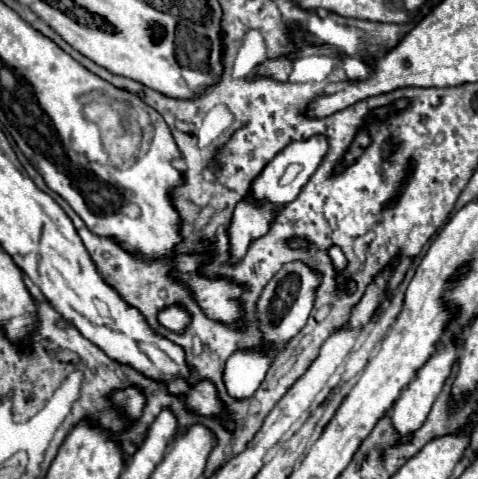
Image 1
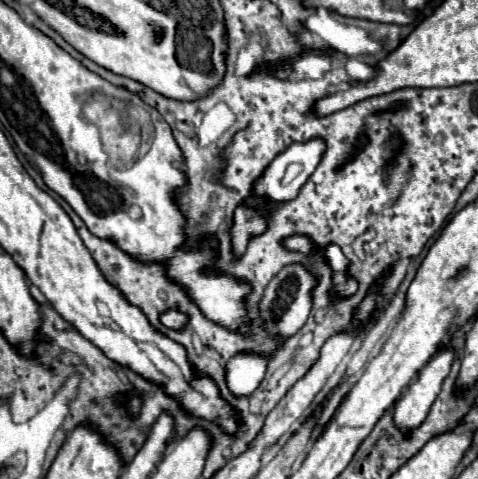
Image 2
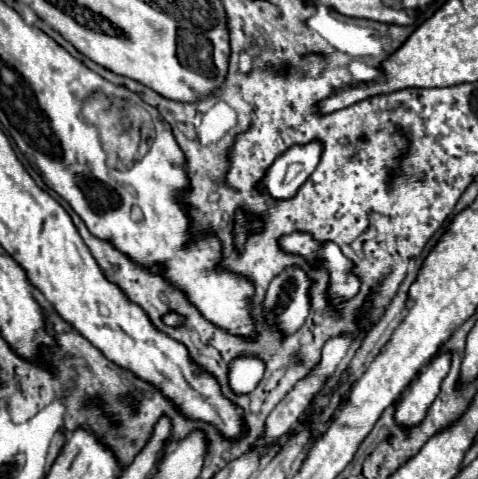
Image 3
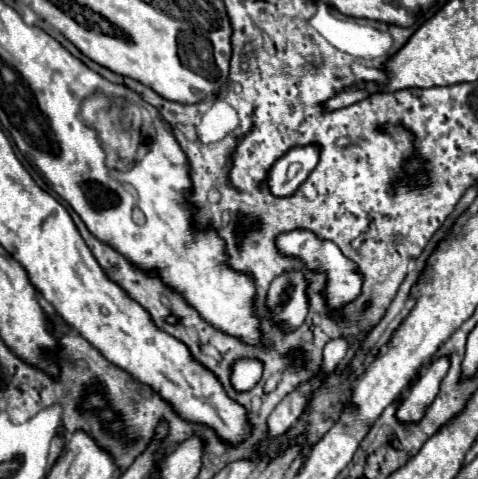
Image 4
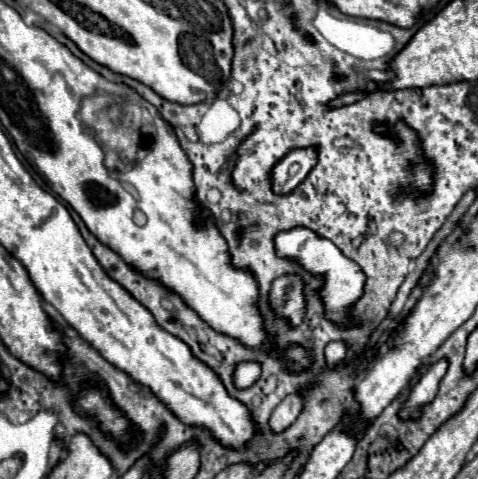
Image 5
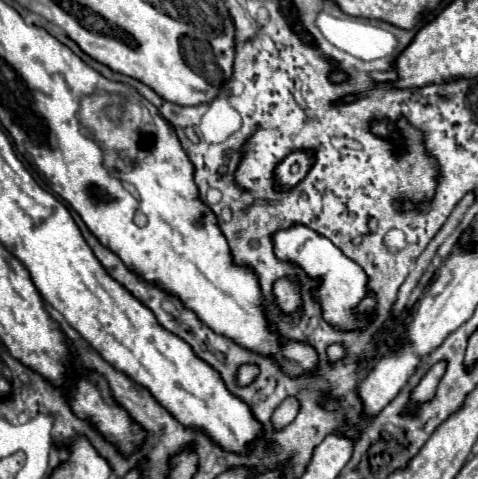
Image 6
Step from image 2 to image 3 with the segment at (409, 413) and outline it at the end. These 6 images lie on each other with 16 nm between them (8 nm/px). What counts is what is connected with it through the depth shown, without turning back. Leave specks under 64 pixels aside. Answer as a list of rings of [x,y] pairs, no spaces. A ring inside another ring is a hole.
[[[440,354],[432,358],[430,364],[426,364],[420,370],[416,382],[412,382],[408,390],[402,392],[394,414],[400,426],[416,426],[424,420],[426,410],[438,396],[440,384],[450,370],[450,360],[452,360],[450,354]]]

